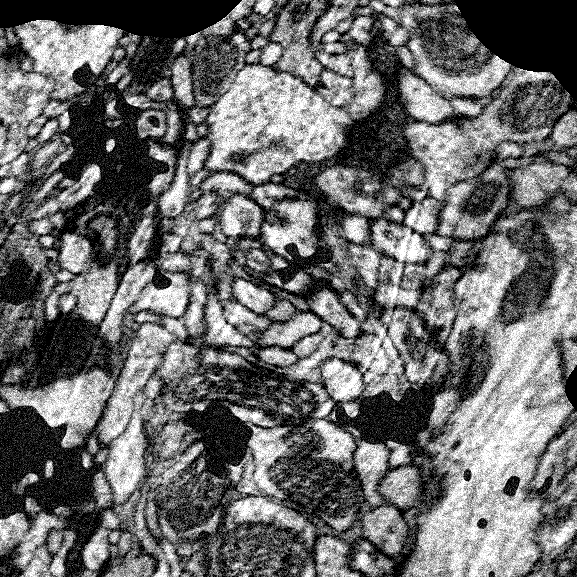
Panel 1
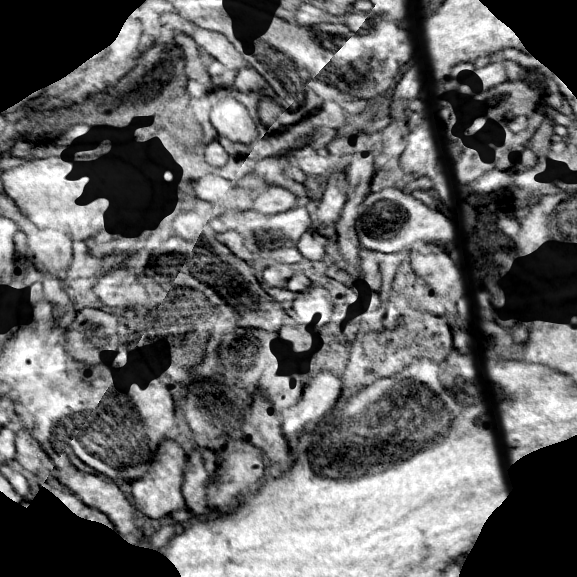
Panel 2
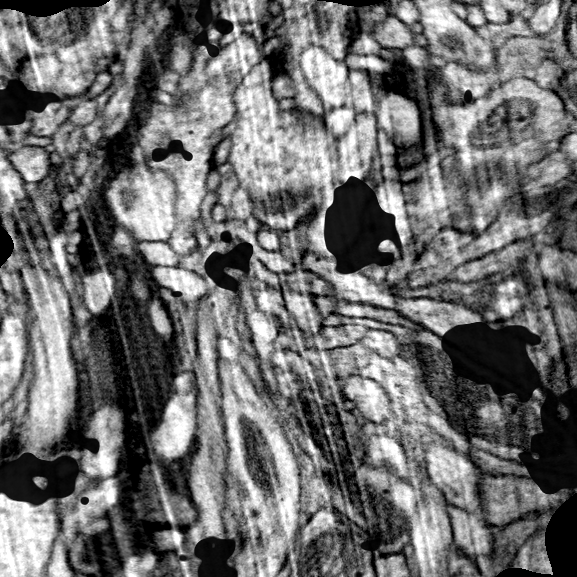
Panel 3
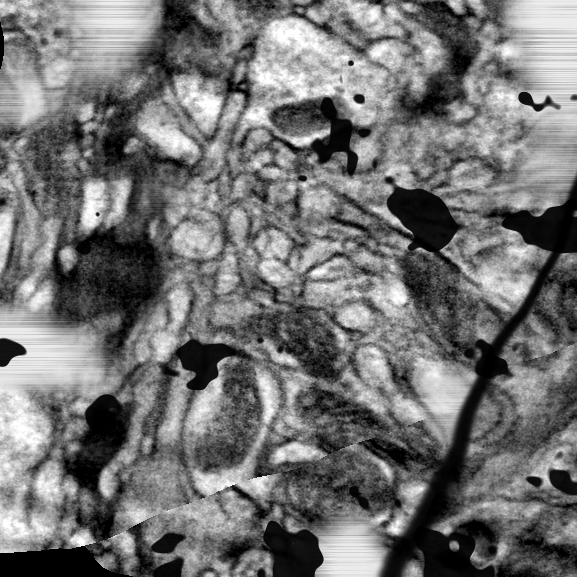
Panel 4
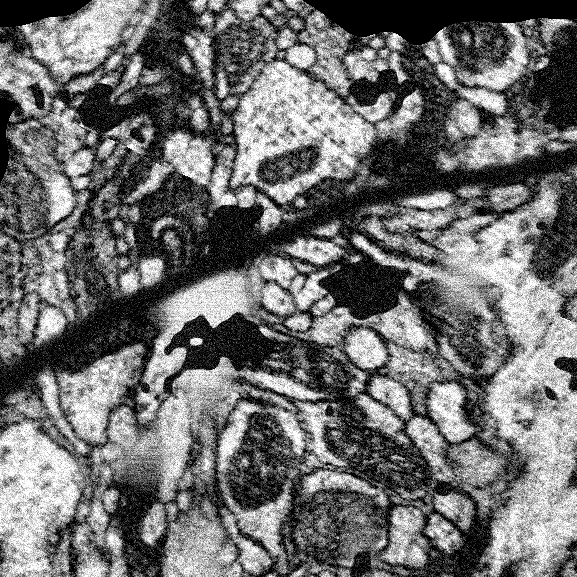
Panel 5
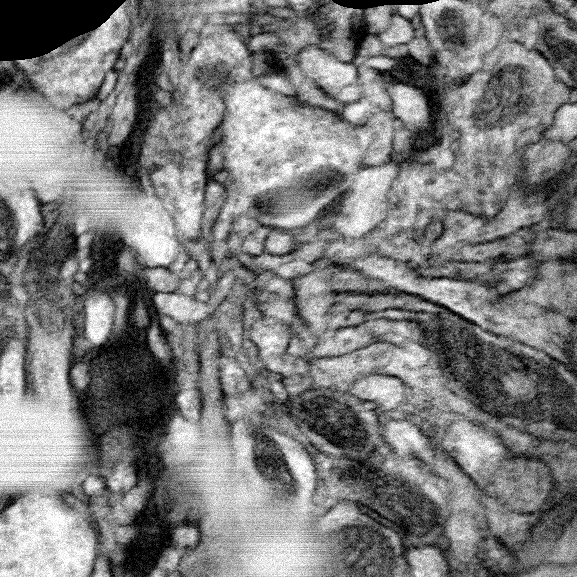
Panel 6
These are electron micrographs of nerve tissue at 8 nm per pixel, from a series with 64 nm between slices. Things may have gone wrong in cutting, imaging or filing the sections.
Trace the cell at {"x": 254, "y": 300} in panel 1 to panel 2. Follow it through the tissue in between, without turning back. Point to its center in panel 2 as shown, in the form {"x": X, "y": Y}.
{"x": 312, "y": 247}

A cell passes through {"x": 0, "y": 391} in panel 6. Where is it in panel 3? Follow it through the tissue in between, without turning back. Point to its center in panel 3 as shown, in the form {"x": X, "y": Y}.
{"x": 8, "y": 361}

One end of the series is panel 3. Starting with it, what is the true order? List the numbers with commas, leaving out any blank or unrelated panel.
3, 6, 4, 5, 1, 2

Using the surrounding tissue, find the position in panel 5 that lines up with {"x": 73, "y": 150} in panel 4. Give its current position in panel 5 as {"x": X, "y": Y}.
{"x": 106, "y": 240}

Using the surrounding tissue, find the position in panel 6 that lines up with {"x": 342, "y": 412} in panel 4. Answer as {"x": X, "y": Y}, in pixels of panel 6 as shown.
{"x": 374, "y": 476}

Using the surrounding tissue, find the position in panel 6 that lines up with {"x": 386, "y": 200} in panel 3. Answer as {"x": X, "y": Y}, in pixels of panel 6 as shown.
{"x": 409, "y": 178}

